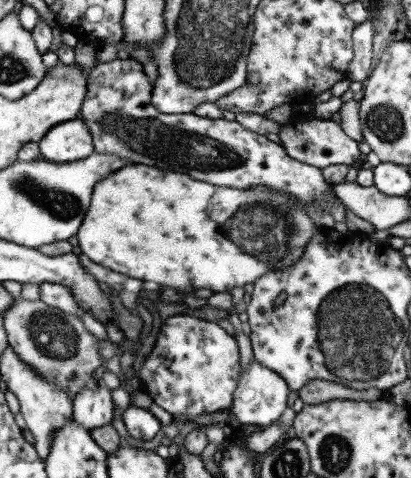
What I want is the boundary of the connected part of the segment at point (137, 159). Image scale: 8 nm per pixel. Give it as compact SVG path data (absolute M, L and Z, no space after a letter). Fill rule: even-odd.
M116 58L96 64L86 79L86 95L77 117L86 124L94 153L116 155L130 163L154 165L158 169L184 173L196 181L234 189L246 189L252 184L266 184L290 192L298 200L312 204L314 200L330 212L334 221L344 222L341 203L328 201L328 184L321 169L289 157L281 145L266 136L244 129L238 122L208 119L193 112L160 113L151 104L152 85L140 63Z

